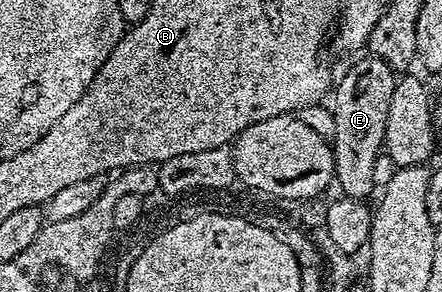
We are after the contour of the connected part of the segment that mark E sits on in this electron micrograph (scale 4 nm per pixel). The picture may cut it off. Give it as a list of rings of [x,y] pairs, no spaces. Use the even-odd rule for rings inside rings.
[[[366,57],[367,59],[359,59],[355,64],[352,65],[351,68],[348,69],[347,72],[343,75],[343,80],[338,80],[337,86],[333,91],[333,99],[335,95],[335,139],[333,138],[333,150],[335,152],[335,178],[334,182],[339,183],[339,187],[344,196],[349,199],[362,199],[364,201],[370,200],[370,195],[376,194],[377,188],[375,186],[375,182],[373,181],[373,167],[375,162],[377,161],[377,157],[379,155],[384,154],[385,148],[383,146],[383,142],[385,141],[385,125],[389,121],[389,103],[393,101],[393,91],[395,89],[395,81],[397,78],[397,72],[391,68],[385,61],[381,61],[380,59],[374,57]]]

